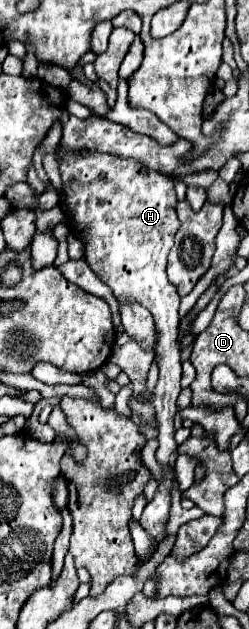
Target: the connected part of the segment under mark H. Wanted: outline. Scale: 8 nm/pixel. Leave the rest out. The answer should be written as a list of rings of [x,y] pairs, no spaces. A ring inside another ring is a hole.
[[[98,152],[64,154],[60,160],[60,174],[64,182],[66,196],[66,224],[84,244],[86,262],[92,272],[106,282],[118,302],[136,302],[148,308],[154,316],[158,330],[158,364],[160,378],[152,392],[152,406],[158,418],[158,450],[156,458],[162,466],[162,482],[154,498],[146,504],[140,524],[152,536],[152,552],[158,550],[160,542],[168,538],[166,524],[170,514],[170,492],[174,486],[174,464],[178,458],[178,444],[174,440],[174,416],[178,412],[176,400],[180,394],[180,348],[176,344],[178,336],[178,306],[180,296],[166,276],[166,256],[174,242],[174,234],[180,226],[176,214],[176,194],[174,180],[158,172],[142,172],[138,162],[120,160]],[[74,166],[74,180],[70,168]]]

